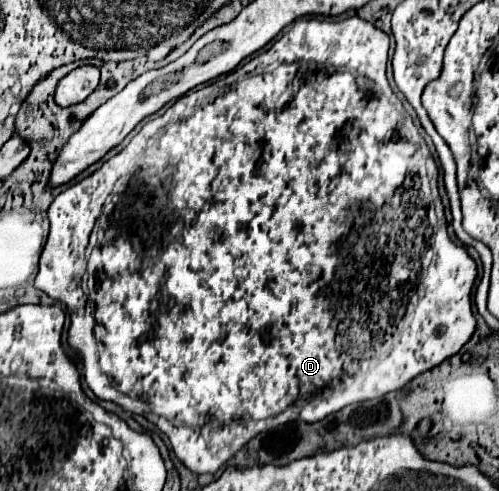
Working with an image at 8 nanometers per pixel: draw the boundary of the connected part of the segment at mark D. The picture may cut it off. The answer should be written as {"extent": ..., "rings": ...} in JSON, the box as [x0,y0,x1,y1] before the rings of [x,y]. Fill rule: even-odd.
{"extent":[34,16,478,474],"rings":[[[358,16],[344,20],[332,20],[329,17],[312,17],[309,20],[299,18],[266,52],[260,52],[252,60],[244,62],[232,74],[218,78],[200,90],[192,90],[180,96],[166,110],[164,116],[158,116],[144,124],[144,128],[120,154],[104,162],[102,168],[96,170],[92,176],[74,186],[68,186],[60,196],[56,196],[48,210],[50,236],[40,256],[40,270],[34,286],[50,298],[66,304],[72,318],[68,344],[76,348],[84,358],[84,378],[88,386],[98,398],[104,396],[100,400],[110,400],[124,410],[132,414],[142,414],[150,422],[154,422],[170,438],[174,454],[194,474],[216,474],[228,462],[228,458],[232,458],[244,444],[248,444],[250,438],[260,432],[270,432],[294,420],[320,422],[348,404],[366,402],[392,390],[400,390],[418,374],[432,370],[442,360],[460,352],[460,348],[476,332],[476,318],[472,314],[470,302],[470,292],[478,274],[476,262],[468,256],[464,246],[454,244],[446,232],[444,206],[438,194],[436,162],[418,128],[414,126],[412,116],[404,110],[402,102],[396,98],[386,80],[388,46],[388,36]],[[98,216],[98,242],[88,258],[88,288],[94,290],[90,300],[92,304],[96,304],[92,310],[92,320],[94,336],[100,350],[100,366],[96,342],[92,340],[92,336],[84,340],[84,304],[87,303],[87,296],[84,296],[84,290],[80,288],[82,276],[86,274],[84,252]],[[142,256],[148,258],[146,264],[142,264]]]}

